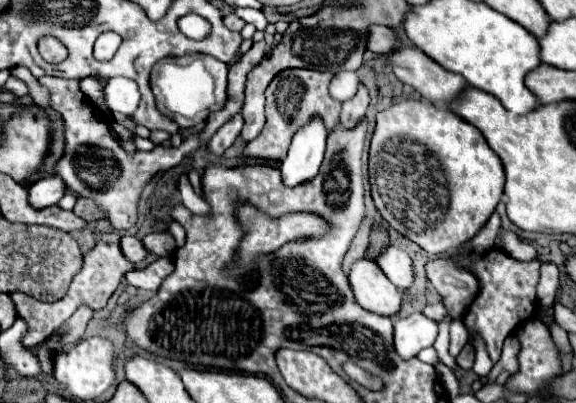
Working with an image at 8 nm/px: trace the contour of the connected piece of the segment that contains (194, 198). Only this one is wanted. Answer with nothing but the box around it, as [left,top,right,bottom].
[179,177,211,215]

